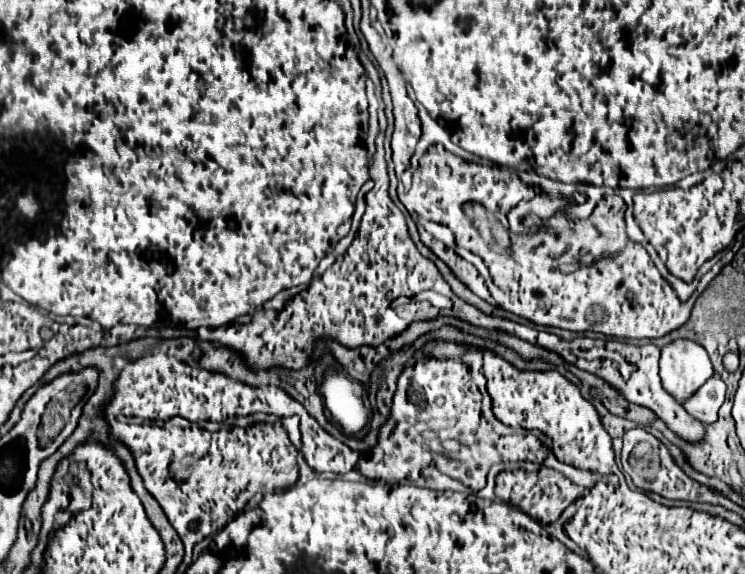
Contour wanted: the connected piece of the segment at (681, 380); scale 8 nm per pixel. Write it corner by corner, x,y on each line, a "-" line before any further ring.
676,339
662,347
662,385
678,399
678,403
684,403
712,375
714,369
710,357
700,343
690,339

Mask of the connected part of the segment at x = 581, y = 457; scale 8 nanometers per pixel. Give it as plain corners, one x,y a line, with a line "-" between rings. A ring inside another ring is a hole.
490,350
484,351
482,373
488,379
488,393
494,405
492,411
504,425
522,429
540,429
552,439
552,452
559,461
563,463
582,461
582,467
586,469
600,471
604,475
614,473
620,477
622,471
614,461
612,439
604,429
594,405
582,397
580,389
572,381
568,381
556,369
552,371
518,369
510,361
505,361

